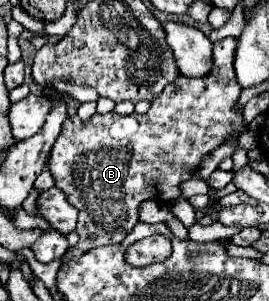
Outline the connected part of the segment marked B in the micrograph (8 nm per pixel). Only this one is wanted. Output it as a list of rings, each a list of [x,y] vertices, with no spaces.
[[[222,38],[214,42],[212,50],[212,70],[200,78],[188,78],[180,74],[172,84],[168,84],[160,96],[152,100],[152,106],[146,114],[132,112],[130,116],[120,116],[116,112],[96,114],[90,122],[80,122],[80,118],[68,118],[62,126],[58,140],[52,146],[48,168],[56,180],[56,186],[68,196],[68,202],[80,210],[78,228],[80,242],[70,248],[62,262],[84,256],[88,250],[104,244],[118,244],[132,228],[138,224],[138,212],[142,202],[160,200],[164,204],[182,198],[180,184],[190,180],[200,168],[200,162],[206,154],[224,144],[230,132],[242,132],[242,116],[236,112],[236,102],[240,96],[240,86],[234,76],[234,54],[238,38]]]

